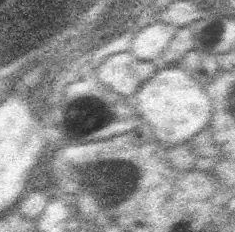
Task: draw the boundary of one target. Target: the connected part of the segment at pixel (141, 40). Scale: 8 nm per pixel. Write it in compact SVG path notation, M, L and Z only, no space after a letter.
M150 24L146 28L142 28L130 48L134 50L134 54L140 58L140 60L154 60L154 58L160 58L162 52L168 48L174 34L178 32L176 26L168 26L168 24Z

